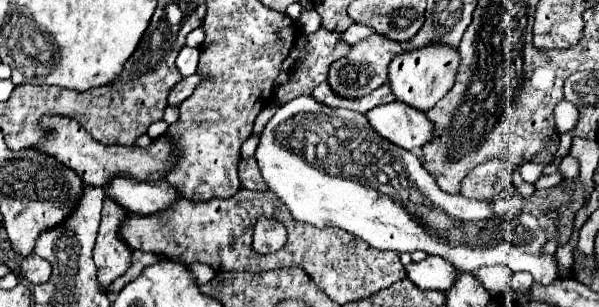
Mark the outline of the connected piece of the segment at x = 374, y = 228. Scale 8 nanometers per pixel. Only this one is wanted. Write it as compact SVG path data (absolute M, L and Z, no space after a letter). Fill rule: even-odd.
M312 95L296 97L280 105L274 117L268 121L254 157L270 191L278 195L296 221L310 223L314 227L340 227L376 249L392 249L398 253L412 253L420 249L428 255L442 255L458 269L468 273L486 265L506 265L512 271L532 273L534 281L542 285L560 279L556 257L542 255L542 247L548 243L546 231L530 211L520 209L518 197L496 199L492 203L462 197L460 193L444 193L414 153L384 141L372 129L372 125L368 125L366 115L362 113L350 109L332 109L328 105L324 107ZM352 147L354 151L360 149L358 159L354 157Z

